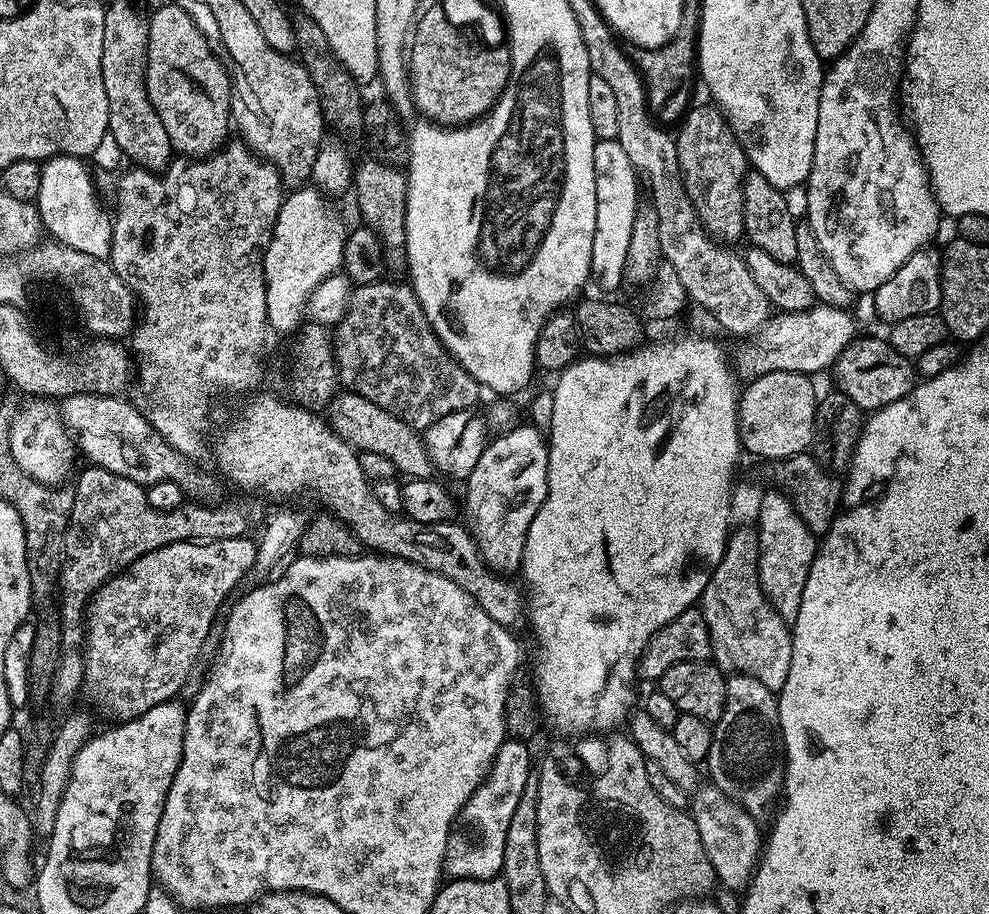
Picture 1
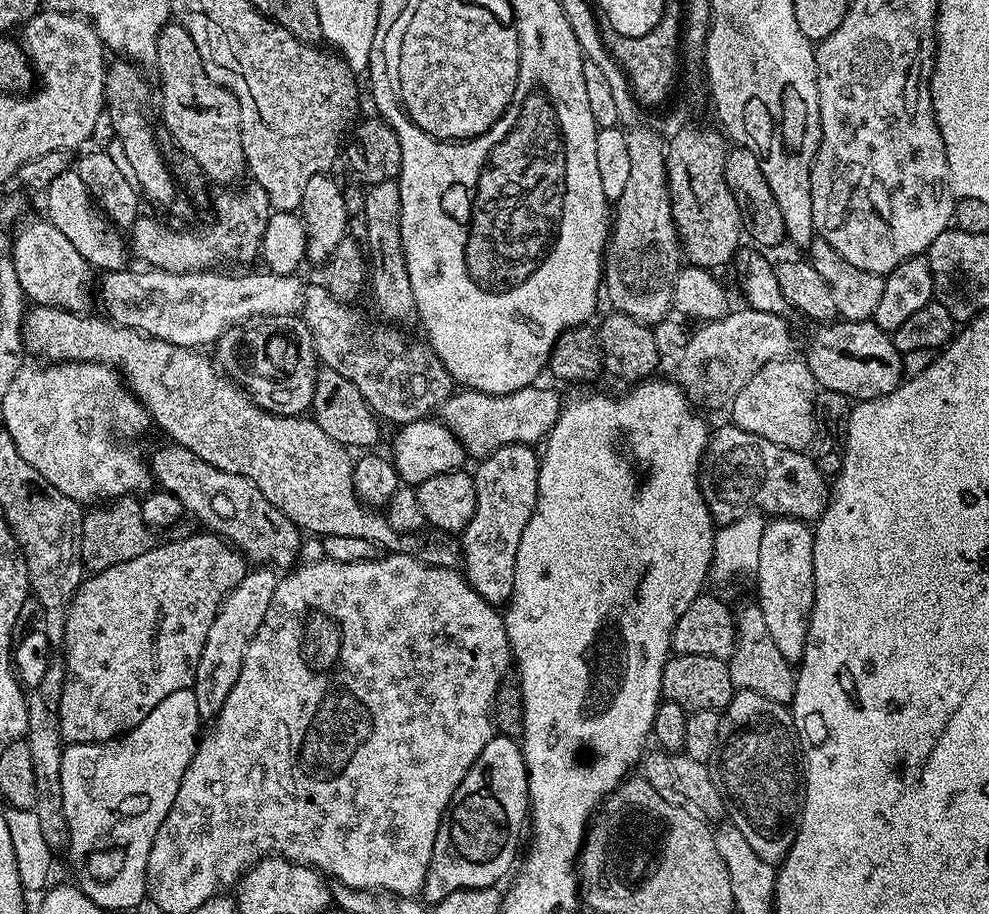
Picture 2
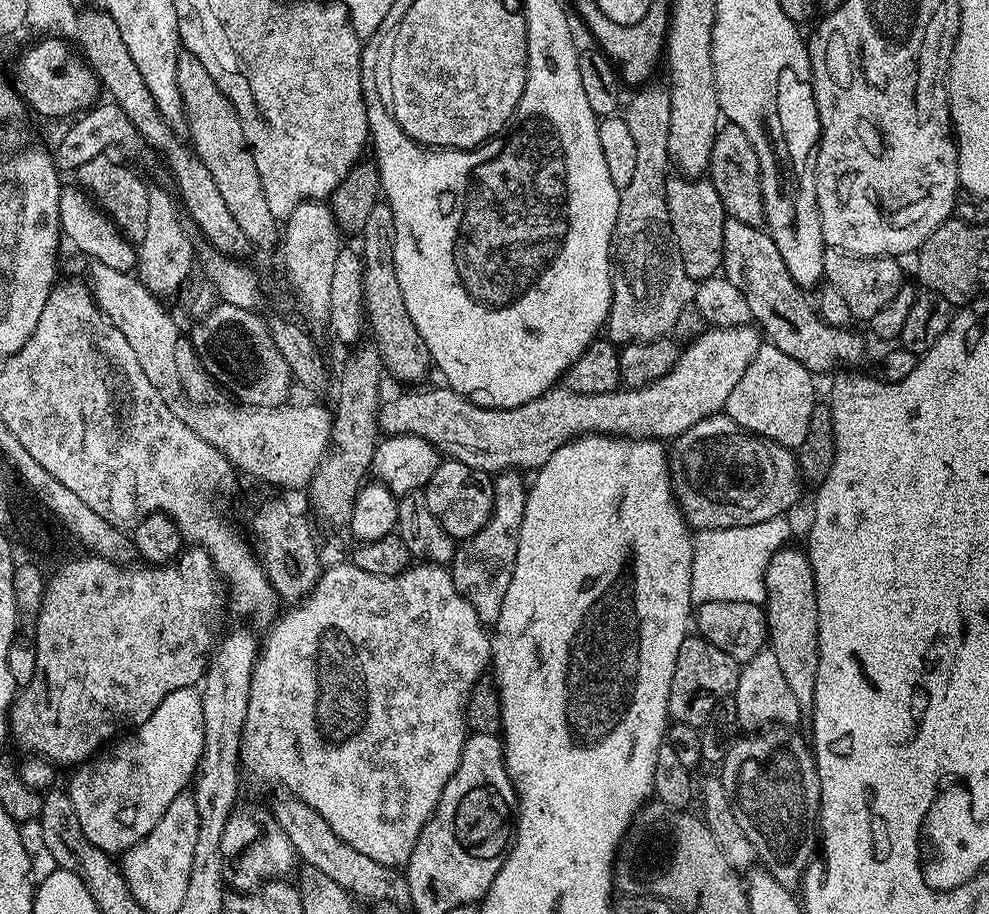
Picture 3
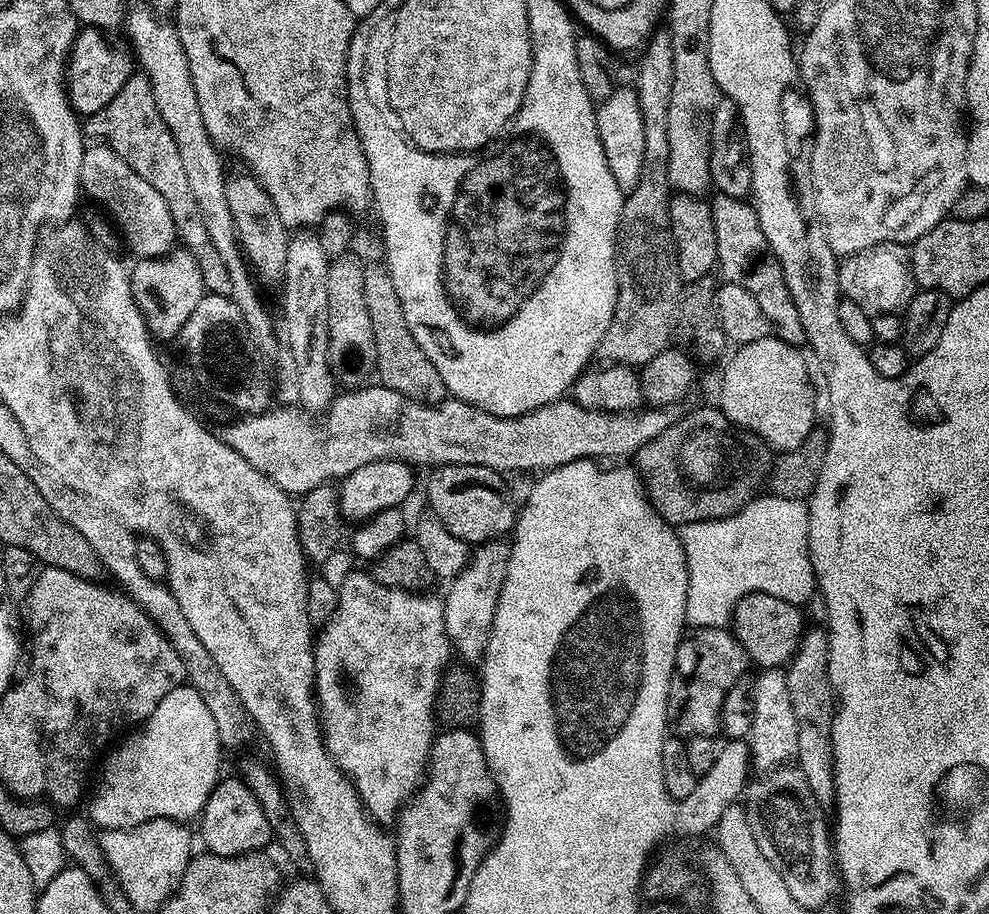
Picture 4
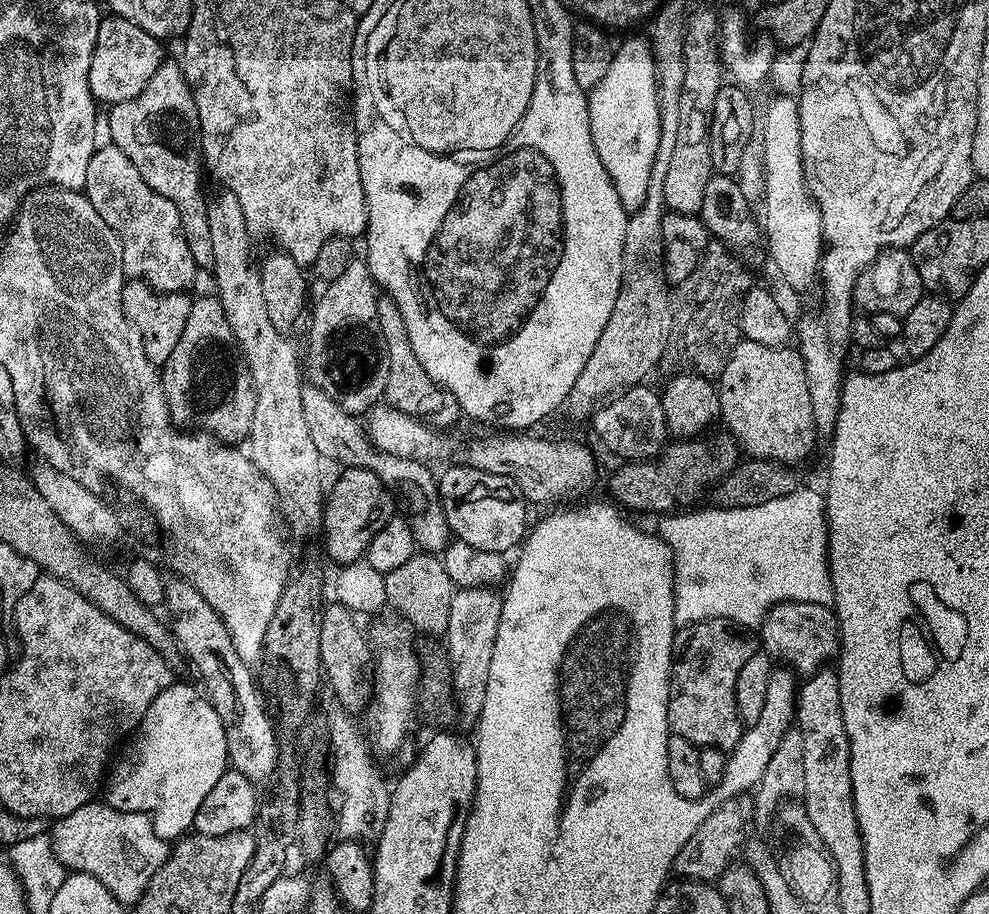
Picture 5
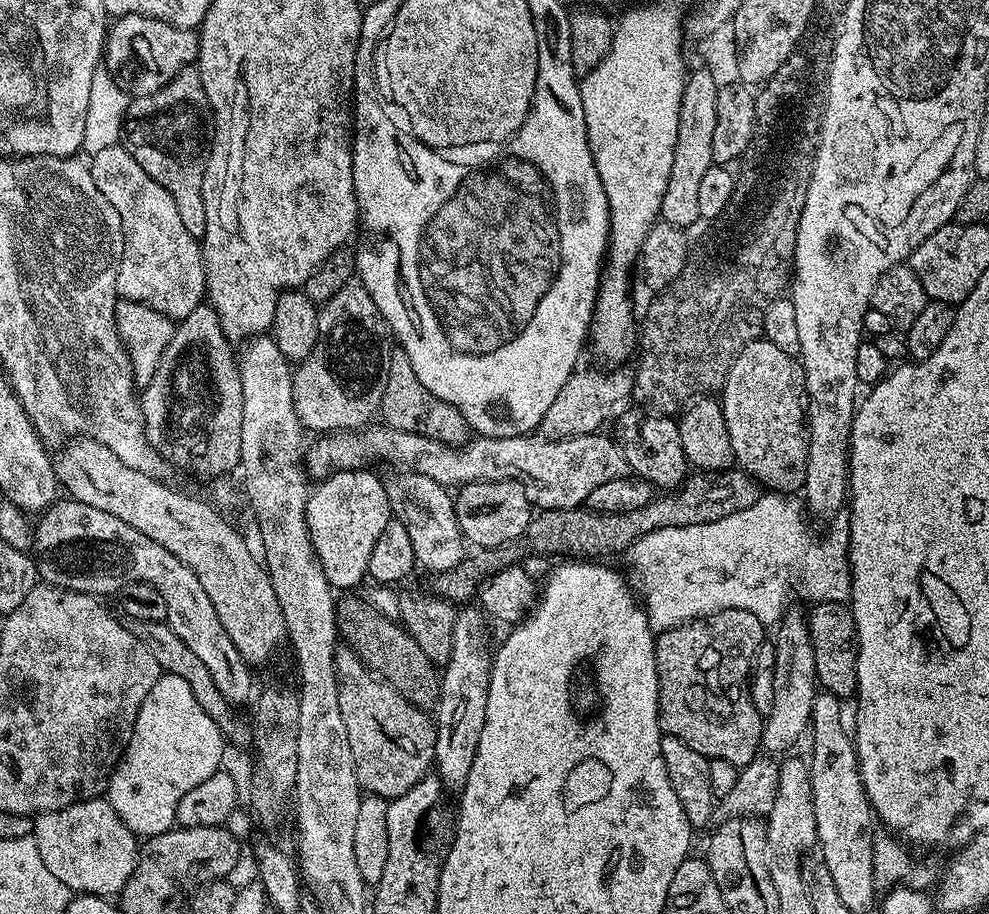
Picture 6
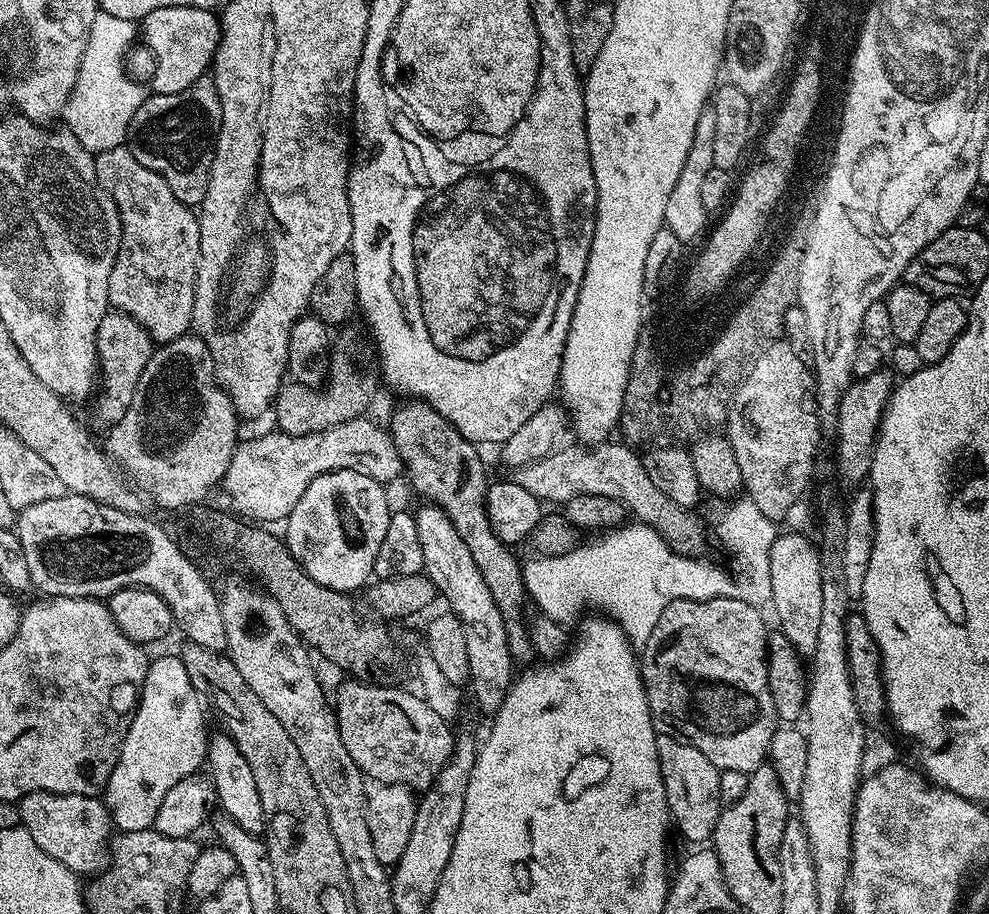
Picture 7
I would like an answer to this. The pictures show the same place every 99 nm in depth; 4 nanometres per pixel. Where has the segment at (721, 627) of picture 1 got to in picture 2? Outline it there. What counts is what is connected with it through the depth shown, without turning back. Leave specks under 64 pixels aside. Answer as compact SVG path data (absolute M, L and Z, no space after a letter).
M755 603L748 604L741 612L735 613L736 618L736 649L732 659L727 661L732 679L732 687L736 690L762 694L771 700L777 700L779 704L791 705L796 689L796 672L793 665L786 658L782 658L778 645L774 643L774 638L770 638L770 629L766 626L766 618L762 618L762 610Z

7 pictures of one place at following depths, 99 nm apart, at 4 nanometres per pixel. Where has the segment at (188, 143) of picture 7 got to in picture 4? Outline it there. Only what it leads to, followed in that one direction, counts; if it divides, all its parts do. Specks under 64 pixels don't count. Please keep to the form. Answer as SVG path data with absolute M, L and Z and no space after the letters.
M133 74L109 104L83 121L82 131L85 137L96 135L97 141L106 142L124 159L130 170L146 178L146 182L150 182L150 186L154 186L154 190L166 198L166 206L170 206L170 218L174 218L177 241L198 262L205 289L219 296L229 295L232 290L230 274L226 274L226 266L222 266L222 258L218 258L218 250L214 250L214 242L210 242L206 222L202 222L202 210L190 190L190 182L186 182L186 170L178 154L178 142L174 142L174 134L170 134L166 122L162 122L162 114L158 114L147 76Z

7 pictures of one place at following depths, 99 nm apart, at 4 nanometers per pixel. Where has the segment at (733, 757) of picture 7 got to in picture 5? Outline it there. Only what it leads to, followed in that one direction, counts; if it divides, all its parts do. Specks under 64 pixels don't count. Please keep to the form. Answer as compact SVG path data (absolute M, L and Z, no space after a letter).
M704 620L701 624L681 627L676 633L672 680L668 695L668 727L671 735L686 738L697 748L722 748L731 750L738 746L746 725L740 721L738 706L734 698L734 682L738 670L758 650L755 635L735 625L731 620Z

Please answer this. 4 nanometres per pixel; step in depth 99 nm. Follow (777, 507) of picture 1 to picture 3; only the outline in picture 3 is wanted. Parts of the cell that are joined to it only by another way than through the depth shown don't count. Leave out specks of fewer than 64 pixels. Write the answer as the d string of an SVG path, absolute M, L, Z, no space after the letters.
M793 546L779 548L766 566L766 611L770 651L782 666L782 675L790 686L798 706L811 709L814 698L814 682L818 678L818 598L816 576L808 561L807 551L800 552Z

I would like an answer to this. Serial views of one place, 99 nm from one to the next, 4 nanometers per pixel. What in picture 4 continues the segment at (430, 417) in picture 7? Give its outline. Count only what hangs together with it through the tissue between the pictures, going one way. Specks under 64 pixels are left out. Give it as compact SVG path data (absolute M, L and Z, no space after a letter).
M372 248L366 252L366 256L364 262L366 310L370 310L370 322L374 326L375 375L379 383L406 398L416 400L419 404L441 404L449 395L448 387L446 382L442 382L442 374L438 374L438 366L434 366L434 362L426 358L422 346L414 342L410 326L406 326L406 314L402 310L398 290L394 290L394 278L390 278L388 265L381 259L381 249Z

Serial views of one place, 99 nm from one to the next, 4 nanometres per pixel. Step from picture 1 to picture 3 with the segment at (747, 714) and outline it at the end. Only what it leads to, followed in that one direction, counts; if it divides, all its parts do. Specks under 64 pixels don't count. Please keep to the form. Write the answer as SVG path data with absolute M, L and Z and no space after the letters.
M764 726L753 736L741 735L730 746L726 758L719 765L718 775L726 794L734 806L738 826L750 838L759 863L782 886L796 890L801 887L804 872L818 852L818 825L820 822L820 779L816 758L809 741L796 733L792 726Z

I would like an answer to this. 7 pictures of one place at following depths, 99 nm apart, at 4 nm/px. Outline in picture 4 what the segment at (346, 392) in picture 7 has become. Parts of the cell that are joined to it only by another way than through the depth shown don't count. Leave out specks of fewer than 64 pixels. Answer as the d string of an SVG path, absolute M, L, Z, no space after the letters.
M350 250L341 256L331 257L328 265L328 281L326 282L326 294L330 294L330 306L328 307L328 361L332 367L332 374L336 378L337 385L348 390L365 387L373 379L376 371L374 326L370 322L370 310L366 310L364 262L365 257L361 253L359 256L356 250Z

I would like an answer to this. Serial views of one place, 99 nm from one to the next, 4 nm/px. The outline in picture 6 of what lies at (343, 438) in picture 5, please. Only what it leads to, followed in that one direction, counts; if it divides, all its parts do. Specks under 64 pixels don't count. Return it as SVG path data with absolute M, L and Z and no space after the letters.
M392 470L389 473L389 476L383 477L386 498L393 517L401 520L410 533L417 565L421 569L425 568L428 574L448 572L458 566L466 555L466 541L456 521L453 493L426 474L407 470Z

